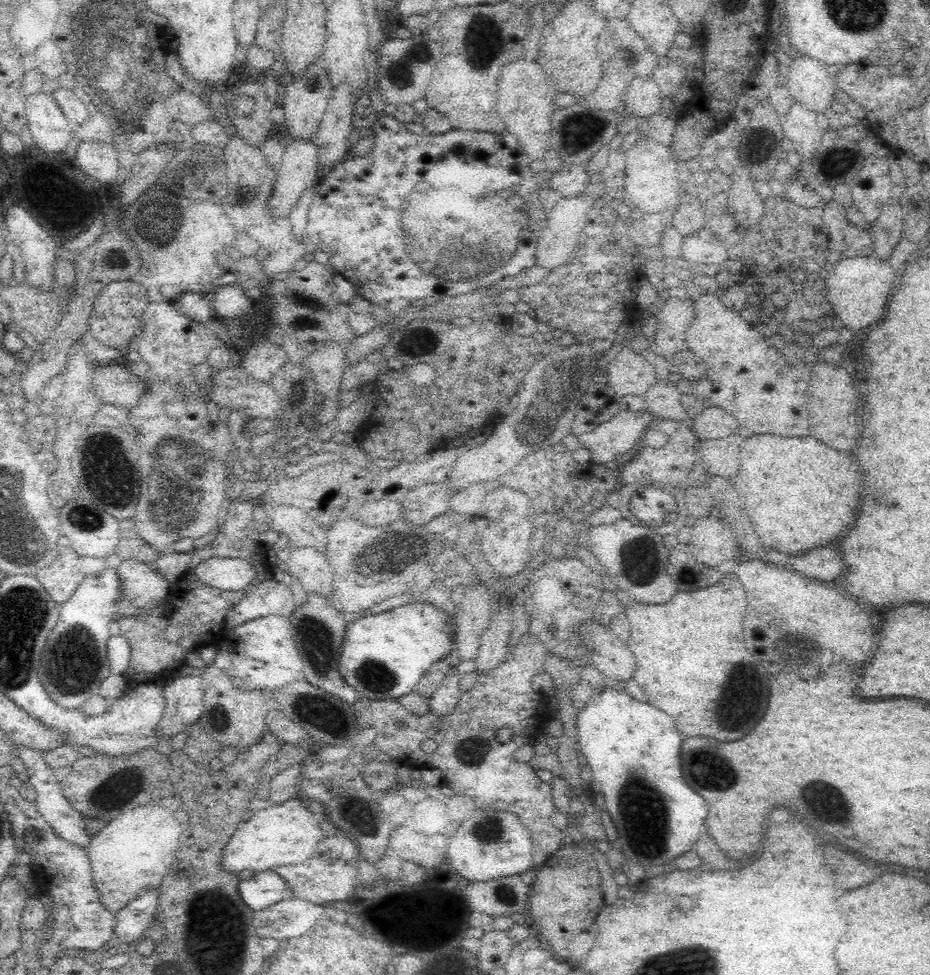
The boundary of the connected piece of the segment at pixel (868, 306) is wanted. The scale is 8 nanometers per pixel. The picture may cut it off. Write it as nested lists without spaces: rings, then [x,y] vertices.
[[[874,256],[842,258],[828,276],[828,302],[846,328],[860,330],[883,318],[897,276],[889,260],[879,260]]]

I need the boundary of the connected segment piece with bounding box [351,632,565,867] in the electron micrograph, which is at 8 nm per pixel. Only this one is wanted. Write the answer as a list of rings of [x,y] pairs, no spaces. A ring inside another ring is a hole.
[[[528,632],[524,633],[516,646],[507,652],[499,666],[488,672],[471,690],[463,692],[456,708],[448,716],[441,718],[431,712],[423,716],[415,715],[396,699],[370,700],[360,697],[351,704],[356,715],[357,727],[359,729],[376,728],[377,733],[373,744],[378,747],[378,751],[388,754],[393,763],[399,764],[403,769],[440,769],[443,773],[444,786],[454,790],[456,795],[472,797],[478,809],[506,811],[516,815],[518,821],[530,833],[535,867],[539,867],[541,863],[547,861],[560,848],[560,844],[565,838],[565,834],[558,831],[550,821],[555,812],[550,784],[546,784],[538,778],[537,770],[529,762],[517,762],[514,759],[516,750],[530,743],[530,740],[538,734],[538,726],[542,728],[542,725],[547,725],[554,716],[554,713],[546,708],[542,694],[537,693],[532,687],[532,677],[542,669],[546,656],[547,650],[540,640]],[[504,727],[512,728],[511,741],[498,742],[495,737],[496,731]],[[427,738],[435,740],[438,746],[432,753],[424,752],[420,746],[422,740]]]

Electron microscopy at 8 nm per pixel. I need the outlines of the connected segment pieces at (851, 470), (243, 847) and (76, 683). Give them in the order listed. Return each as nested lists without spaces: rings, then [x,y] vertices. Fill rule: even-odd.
[[[754,434],[734,444],[744,446],[740,452],[742,466],[734,484],[750,520],[754,520],[754,532],[760,536],[764,546],[790,556],[804,552],[808,554],[810,550],[832,542],[854,520],[860,496],[860,472],[848,456],[824,446],[814,438],[780,438],[774,434]]]
[[[299,795],[284,803],[271,804],[269,808],[255,812],[250,820],[241,821],[223,850],[220,864],[224,871],[239,874],[242,870],[251,870],[257,873],[304,862],[328,832],[322,818],[306,808],[306,802]]]
[[[106,568],[106,570],[100,570],[98,574],[86,576],[80,582],[80,586],[76,588],[76,592],[60,606],[60,620],[47,638],[48,644],[44,648],[39,678],[44,684],[44,690],[48,692],[50,700],[54,700],[62,708],[79,709],[91,696],[99,694],[102,681],[111,675],[107,655],[107,640],[111,637],[108,634],[108,614],[112,614],[112,610],[115,609],[114,605],[119,599],[118,594],[122,594],[120,586],[116,570]]]

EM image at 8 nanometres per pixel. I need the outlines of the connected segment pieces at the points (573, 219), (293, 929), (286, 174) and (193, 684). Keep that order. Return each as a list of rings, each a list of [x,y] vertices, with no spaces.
[[[560,199],[548,213],[548,224],[540,232],[536,243],[534,264],[552,270],[566,262],[579,243],[579,234],[586,220],[588,204],[580,199]]]
[[[285,898],[281,902],[272,904],[269,908],[254,911],[252,924],[256,934],[261,938],[275,938],[284,943],[289,938],[296,938],[306,934],[324,916],[324,905],[316,905],[298,898]]]
[[[292,141],[285,146],[269,200],[271,216],[289,216],[307,188],[321,178],[319,152],[314,141]]]
[[[201,675],[178,677],[163,686],[165,709],[156,725],[156,736],[174,736],[186,730],[201,715],[204,703],[204,683]]]

